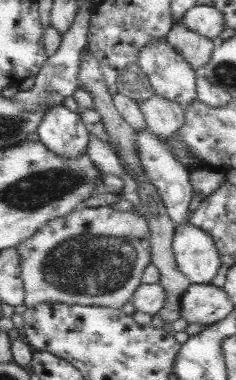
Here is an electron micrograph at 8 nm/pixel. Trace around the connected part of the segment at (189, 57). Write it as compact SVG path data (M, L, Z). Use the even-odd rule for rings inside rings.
M174 22L170 32L166 36L166 41L179 52L187 64L198 71L202 66L205 66L212 51L217 45L217 42L206 38L201 34L192 32L188 27L184 26L182 22Z

